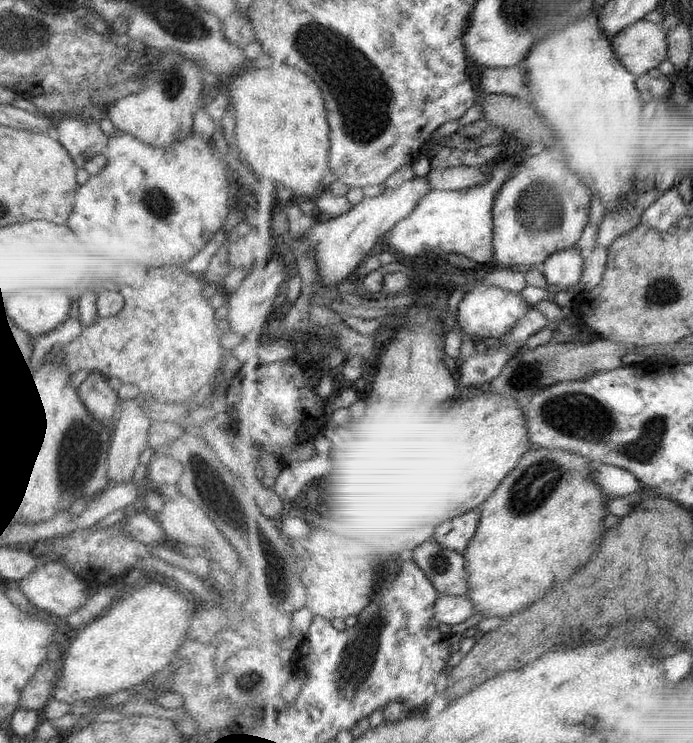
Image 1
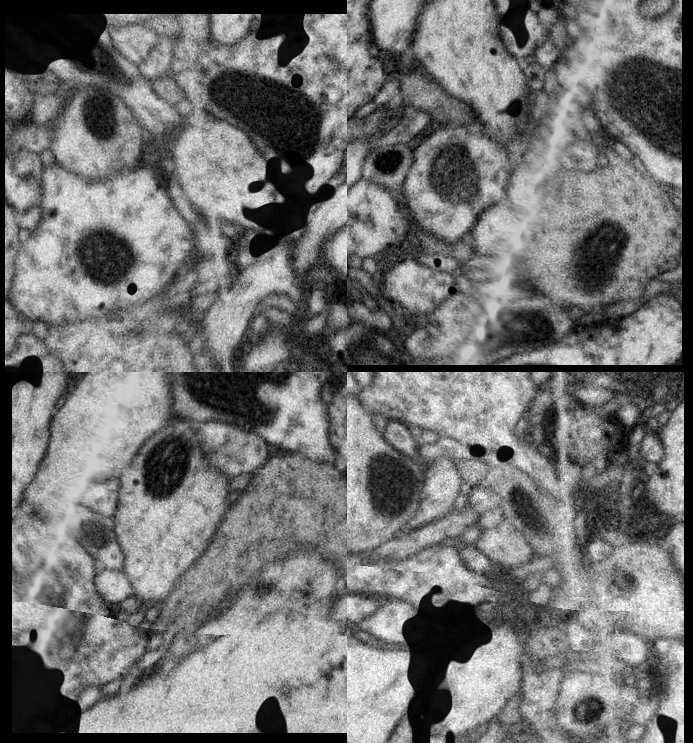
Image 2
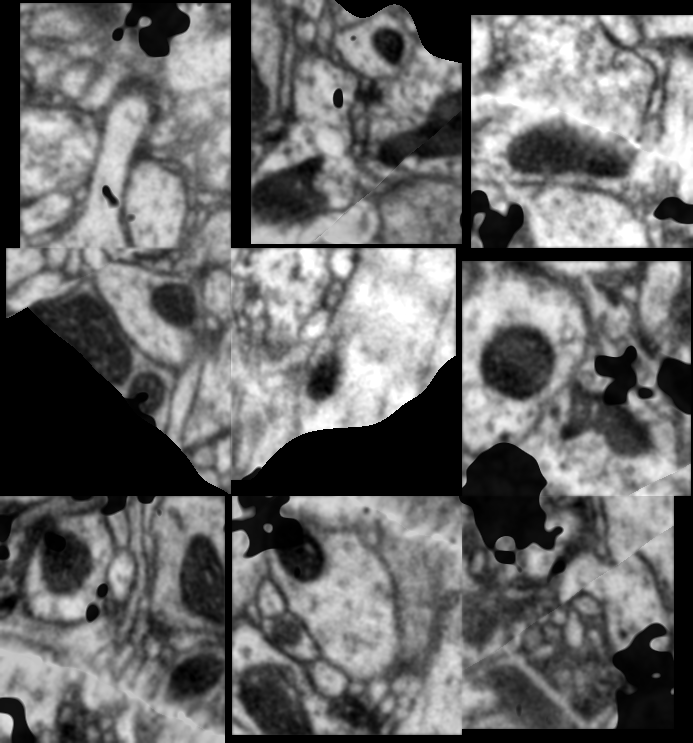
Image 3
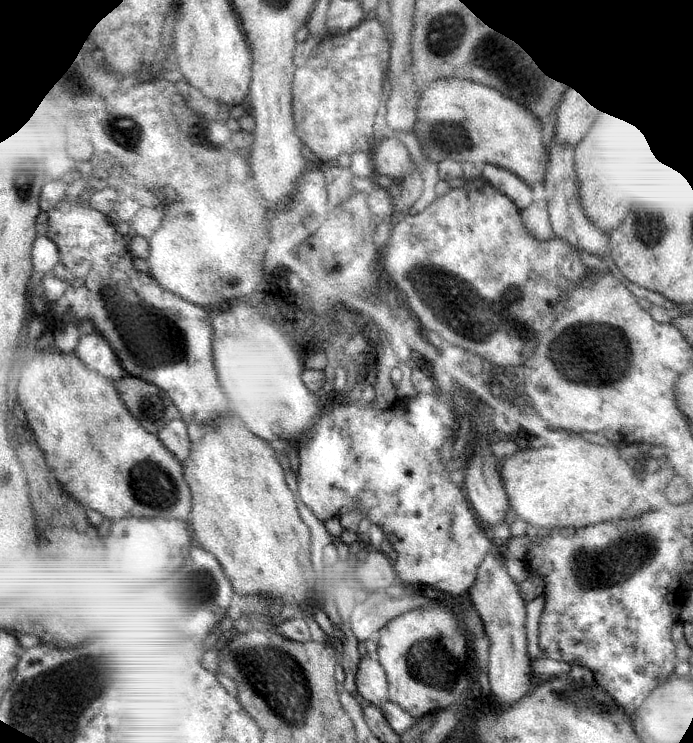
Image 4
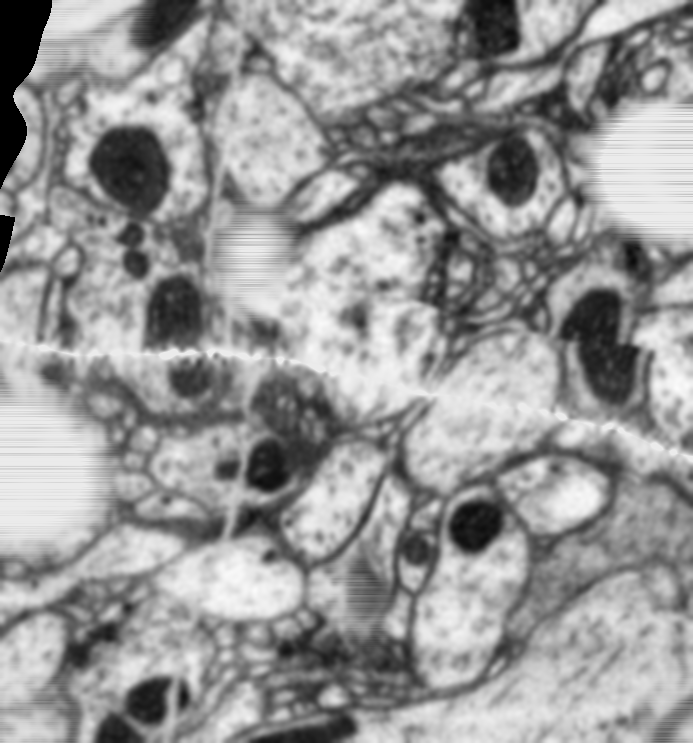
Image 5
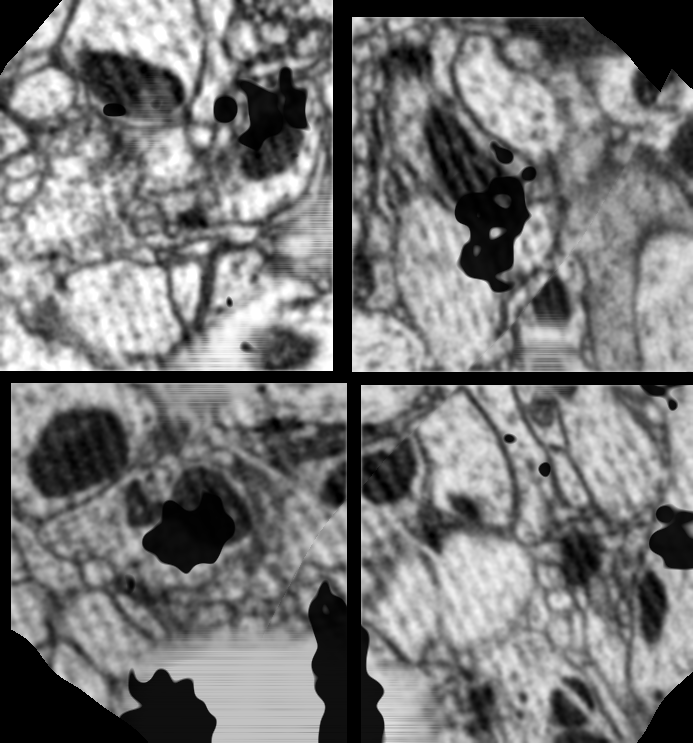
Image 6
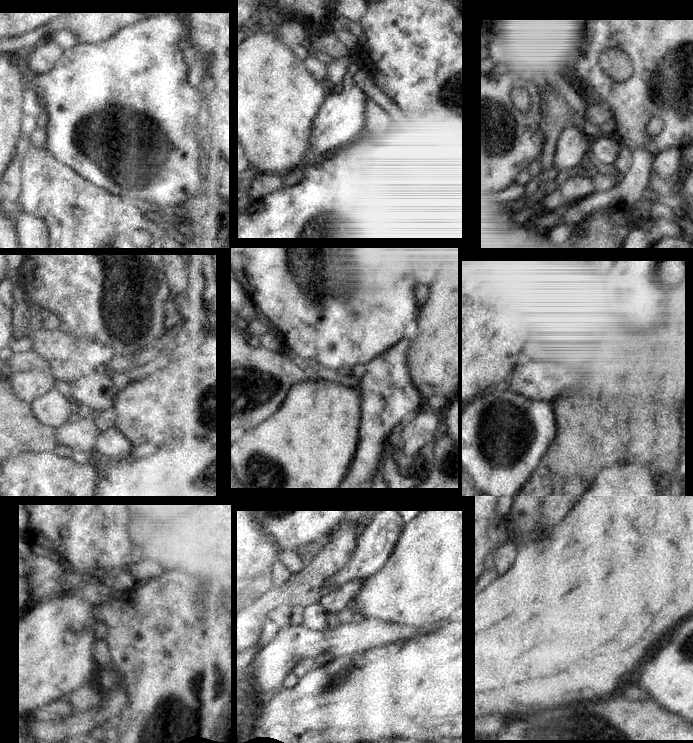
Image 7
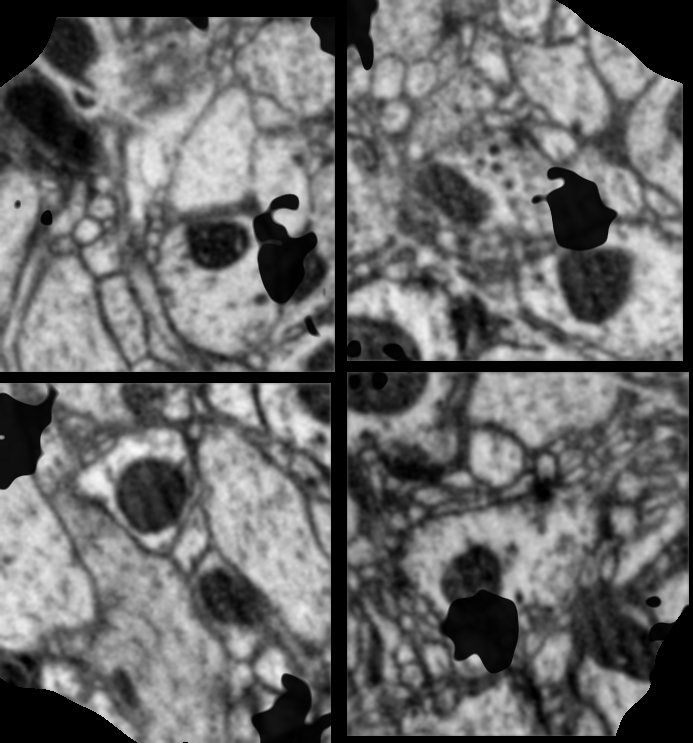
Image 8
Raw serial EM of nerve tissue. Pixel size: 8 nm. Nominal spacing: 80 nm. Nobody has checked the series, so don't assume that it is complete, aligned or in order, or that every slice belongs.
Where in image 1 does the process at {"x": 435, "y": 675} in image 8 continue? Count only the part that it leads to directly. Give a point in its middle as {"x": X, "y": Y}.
{"x": 565, "y": 271}

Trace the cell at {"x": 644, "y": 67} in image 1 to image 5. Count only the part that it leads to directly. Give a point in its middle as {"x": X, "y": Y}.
{"x": 585, "y": 71}

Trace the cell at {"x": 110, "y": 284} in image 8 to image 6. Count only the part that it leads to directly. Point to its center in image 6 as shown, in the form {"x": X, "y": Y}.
{"x": 575, "y": 491}

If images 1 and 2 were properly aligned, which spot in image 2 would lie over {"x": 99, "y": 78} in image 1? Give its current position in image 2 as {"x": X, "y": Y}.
{"x": 37, "y": 118}

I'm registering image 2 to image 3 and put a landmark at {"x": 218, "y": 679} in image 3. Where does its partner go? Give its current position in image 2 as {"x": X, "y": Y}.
{"x": 538, "y": 346}

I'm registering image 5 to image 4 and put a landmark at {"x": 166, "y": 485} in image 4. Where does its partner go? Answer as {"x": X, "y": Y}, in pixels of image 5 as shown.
{"x": 472, "y": 504}

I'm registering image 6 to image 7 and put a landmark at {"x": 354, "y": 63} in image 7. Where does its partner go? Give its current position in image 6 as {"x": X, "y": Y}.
{"x": 162, "y": 226}

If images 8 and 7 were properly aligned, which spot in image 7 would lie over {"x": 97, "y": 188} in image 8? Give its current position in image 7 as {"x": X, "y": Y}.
{"x": 274, "y": 634}

